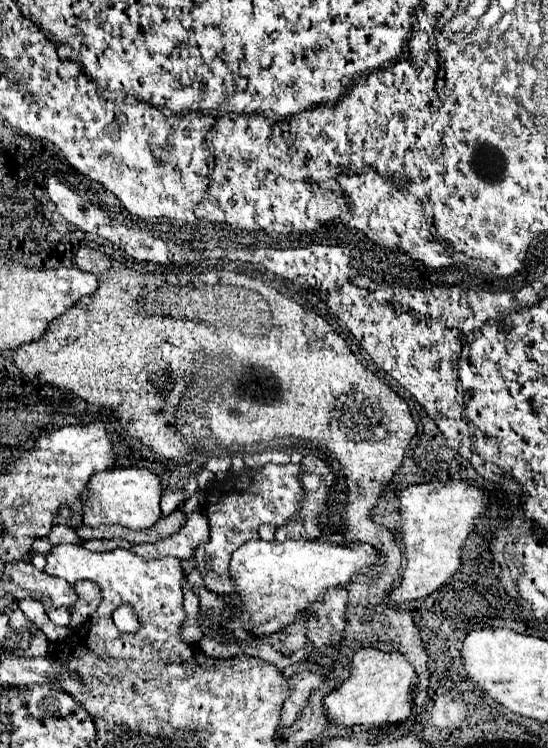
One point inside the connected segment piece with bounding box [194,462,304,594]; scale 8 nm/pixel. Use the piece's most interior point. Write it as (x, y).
(236, 506)

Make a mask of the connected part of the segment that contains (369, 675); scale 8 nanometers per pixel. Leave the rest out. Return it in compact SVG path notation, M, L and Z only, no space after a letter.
M360 648L354 654L350 678L324 698L324 712L340 728L358 724L374 728L384 728L386 724L394 726L410 716L416 682L418 674L414 672L412 664L408 664L404 654Z

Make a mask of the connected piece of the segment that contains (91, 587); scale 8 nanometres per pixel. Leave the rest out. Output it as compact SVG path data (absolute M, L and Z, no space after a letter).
M80 580L80 582L74 584L74 588L76 588L76 594L80 596L80 604L76 604L76 608L72 608L72 622L70 622L70 626L78 628L80 624L86 622L86 618L92 612L96 612L96 608L102 602L102 592L100 592L98 584L92 582L92 580Z

